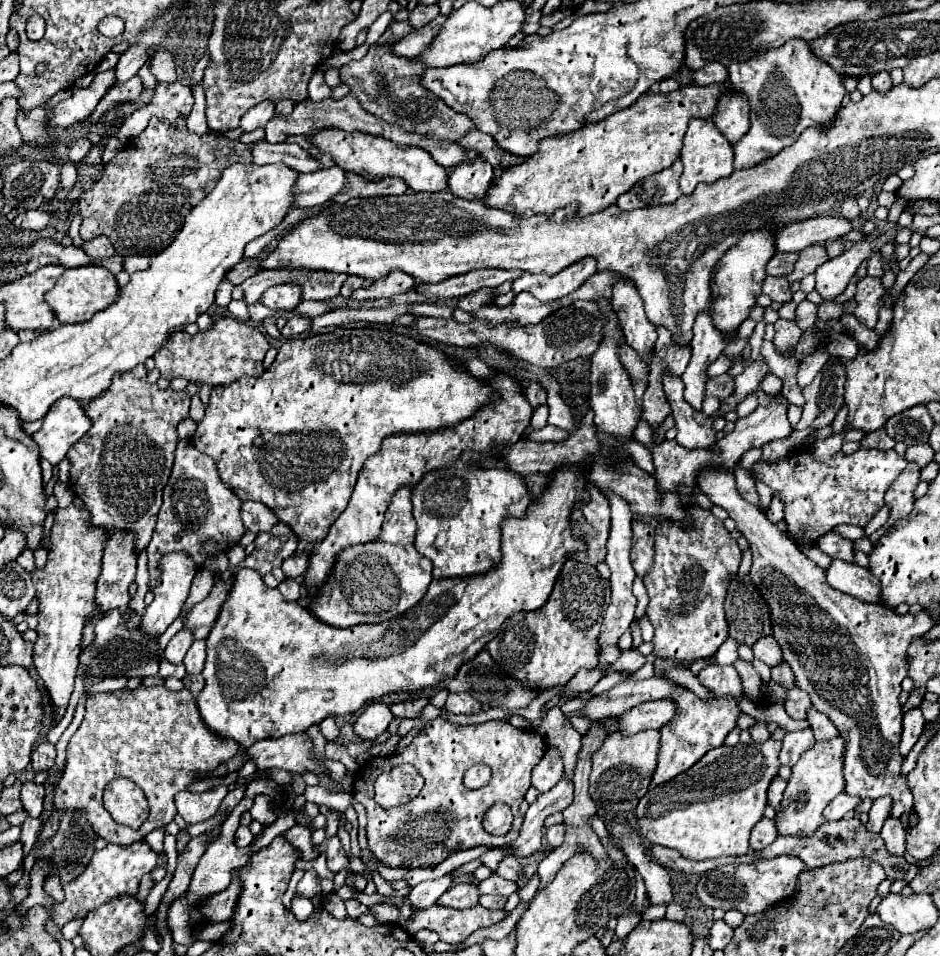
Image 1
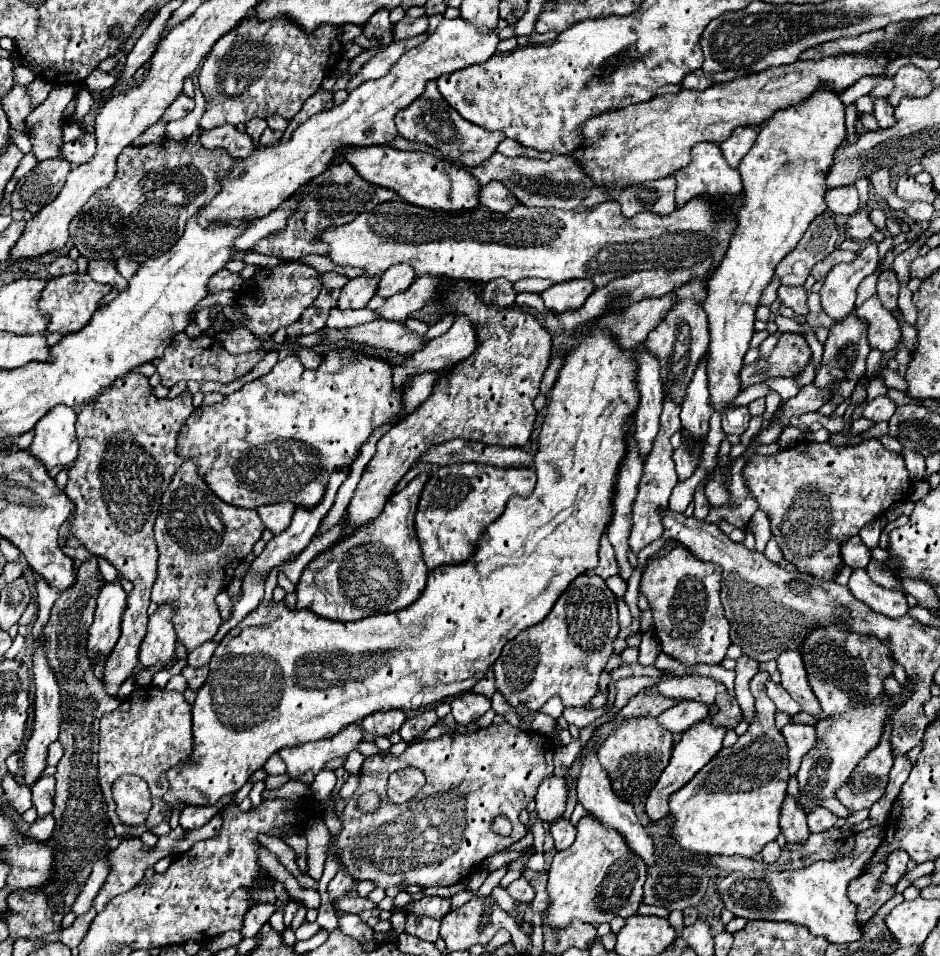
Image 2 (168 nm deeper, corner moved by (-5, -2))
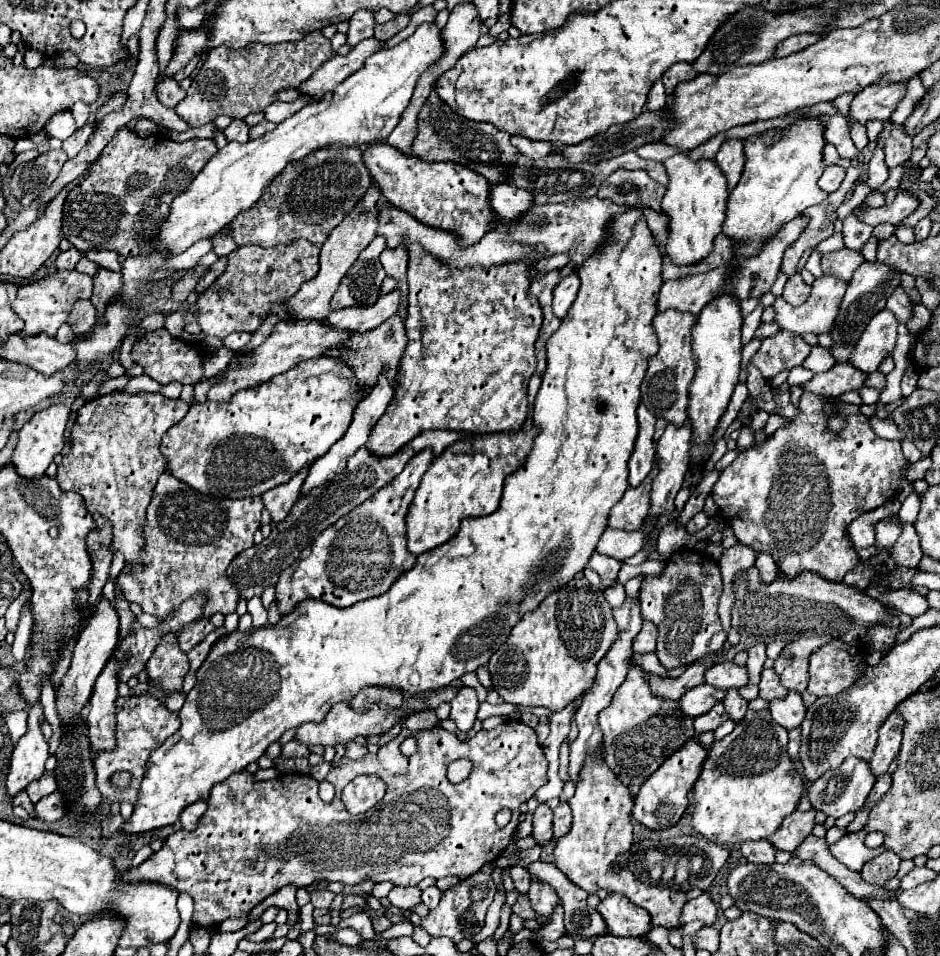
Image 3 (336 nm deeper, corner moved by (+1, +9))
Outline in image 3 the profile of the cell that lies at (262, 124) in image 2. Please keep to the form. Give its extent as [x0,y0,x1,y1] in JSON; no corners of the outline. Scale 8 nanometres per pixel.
[225,121,249,143]

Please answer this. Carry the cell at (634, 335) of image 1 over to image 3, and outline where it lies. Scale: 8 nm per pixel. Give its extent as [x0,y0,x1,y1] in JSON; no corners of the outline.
[629,403,655,487]

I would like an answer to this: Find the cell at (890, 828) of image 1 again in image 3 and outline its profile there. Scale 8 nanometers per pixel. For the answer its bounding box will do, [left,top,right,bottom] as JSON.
[861,851,901,887]

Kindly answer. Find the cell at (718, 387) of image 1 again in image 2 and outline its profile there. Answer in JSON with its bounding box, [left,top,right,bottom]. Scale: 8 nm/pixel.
[739,332,811,390]

